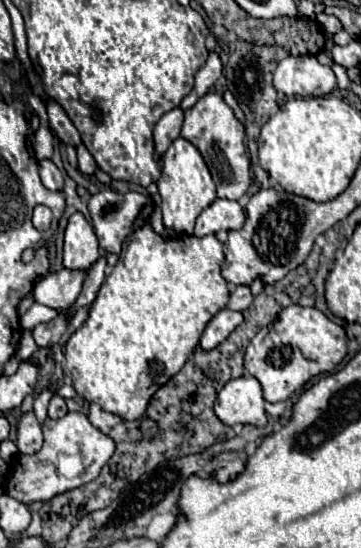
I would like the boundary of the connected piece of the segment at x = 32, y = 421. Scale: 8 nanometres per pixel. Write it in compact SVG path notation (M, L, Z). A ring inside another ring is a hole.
M25 413L17 423L17 447L23 455L33 455L43 447L41 425L33 413Z

